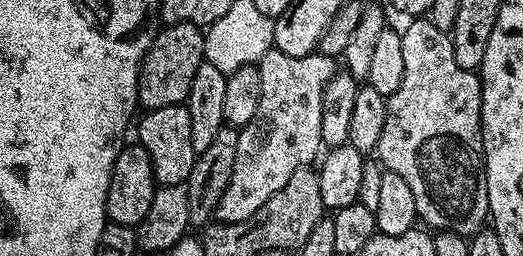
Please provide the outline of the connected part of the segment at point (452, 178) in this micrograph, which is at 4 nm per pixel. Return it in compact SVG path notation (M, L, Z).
M418 16L401 31L402 43L404 44L404 80L400 80L400 88L396 88L394 94L389 95L386 107L388 117L384 119L384 132L380 132L380 144L376 151L376 158L386 170L396 172L412 188L412 196L416 199L416 212L419 219L431 231L451 230L463 236L473 236L487 225L490 216L490 205L488 204L488 188L486 187L486 157L482 151L482 79L475 71L460 68L456 64L456 56L452 53L452 40L447 31L436 28L429 17Z

